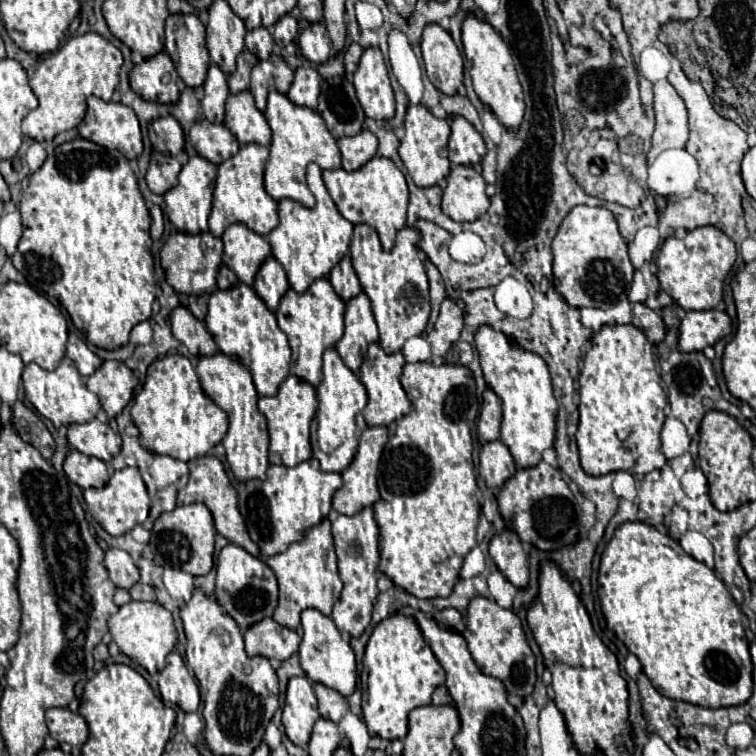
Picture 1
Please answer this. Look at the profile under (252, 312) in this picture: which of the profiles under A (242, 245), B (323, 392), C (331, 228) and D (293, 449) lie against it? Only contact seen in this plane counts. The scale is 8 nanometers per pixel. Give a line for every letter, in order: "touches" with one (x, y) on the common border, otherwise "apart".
A: touches (246, 284)
B: apart
C: apart
D: touches (277, 389)

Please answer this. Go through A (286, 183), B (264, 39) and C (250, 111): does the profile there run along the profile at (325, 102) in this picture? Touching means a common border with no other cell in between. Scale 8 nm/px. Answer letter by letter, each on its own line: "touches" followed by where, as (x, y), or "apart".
A: touches (325, 124)
B: apart
C: apart

